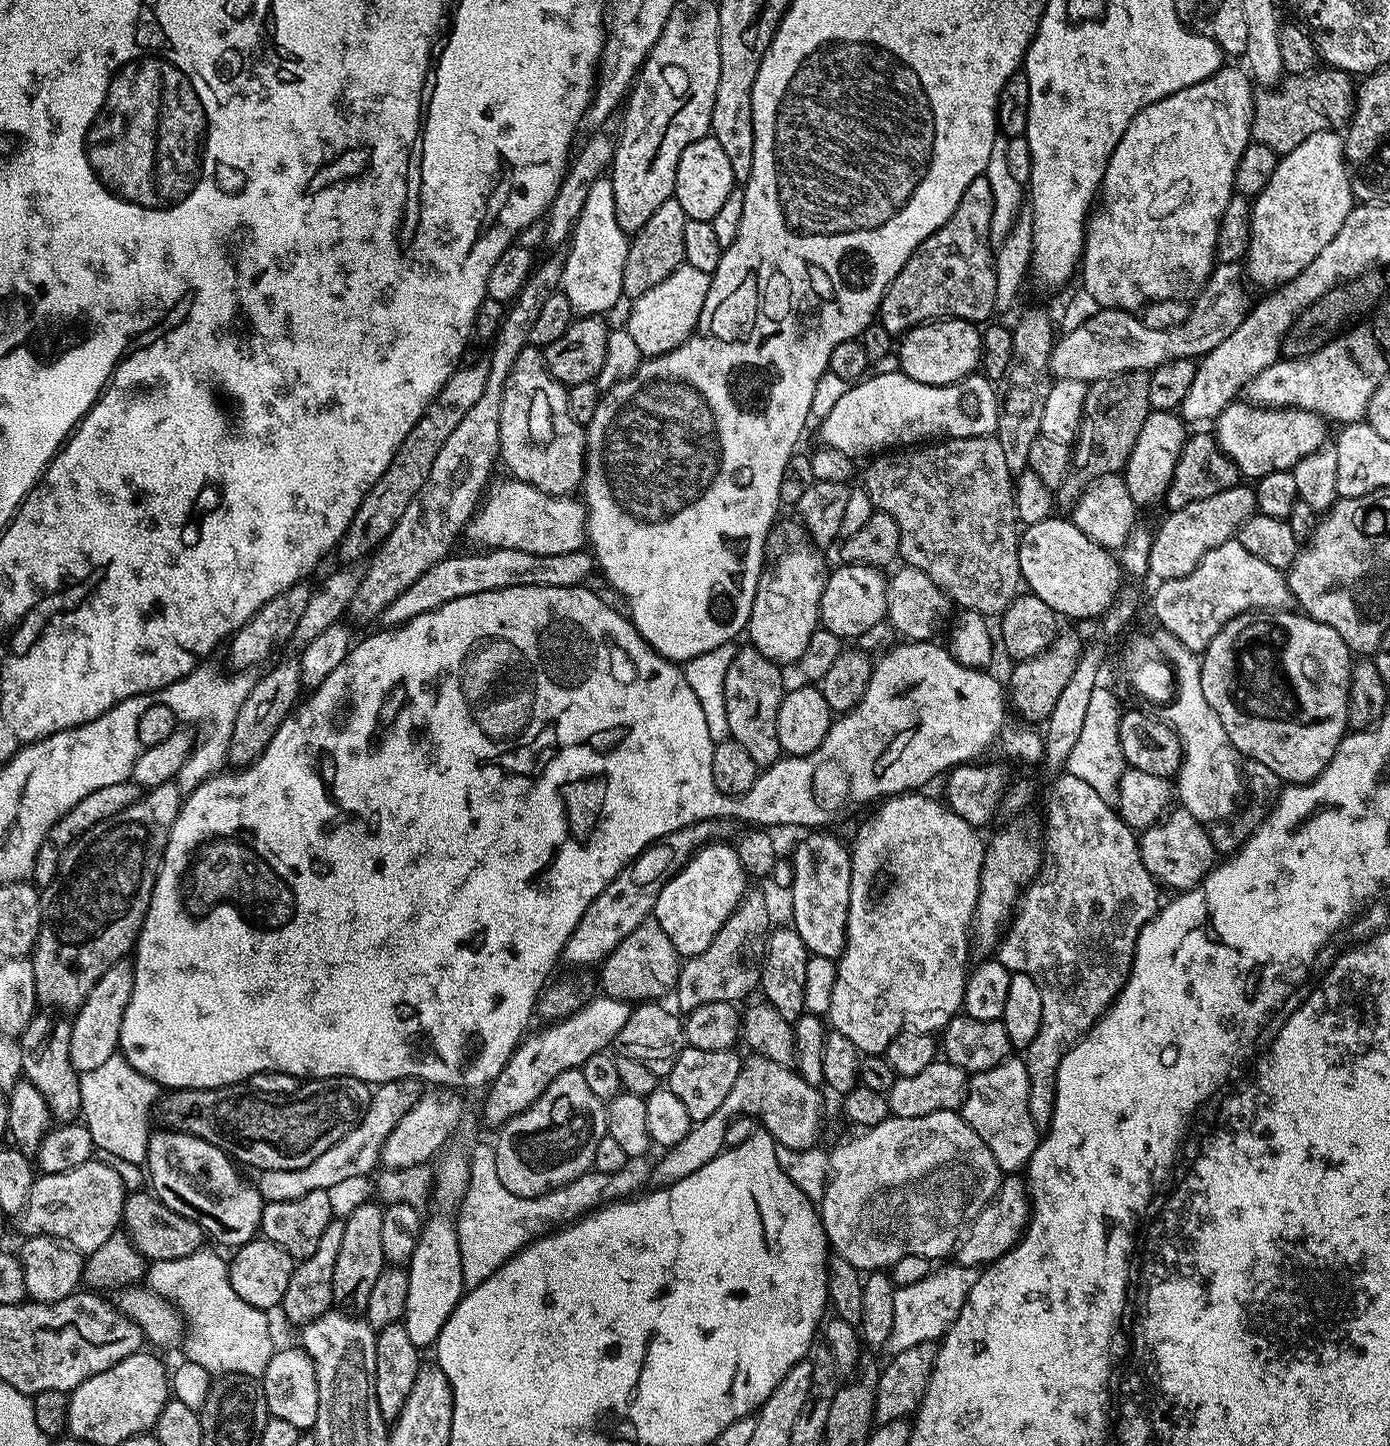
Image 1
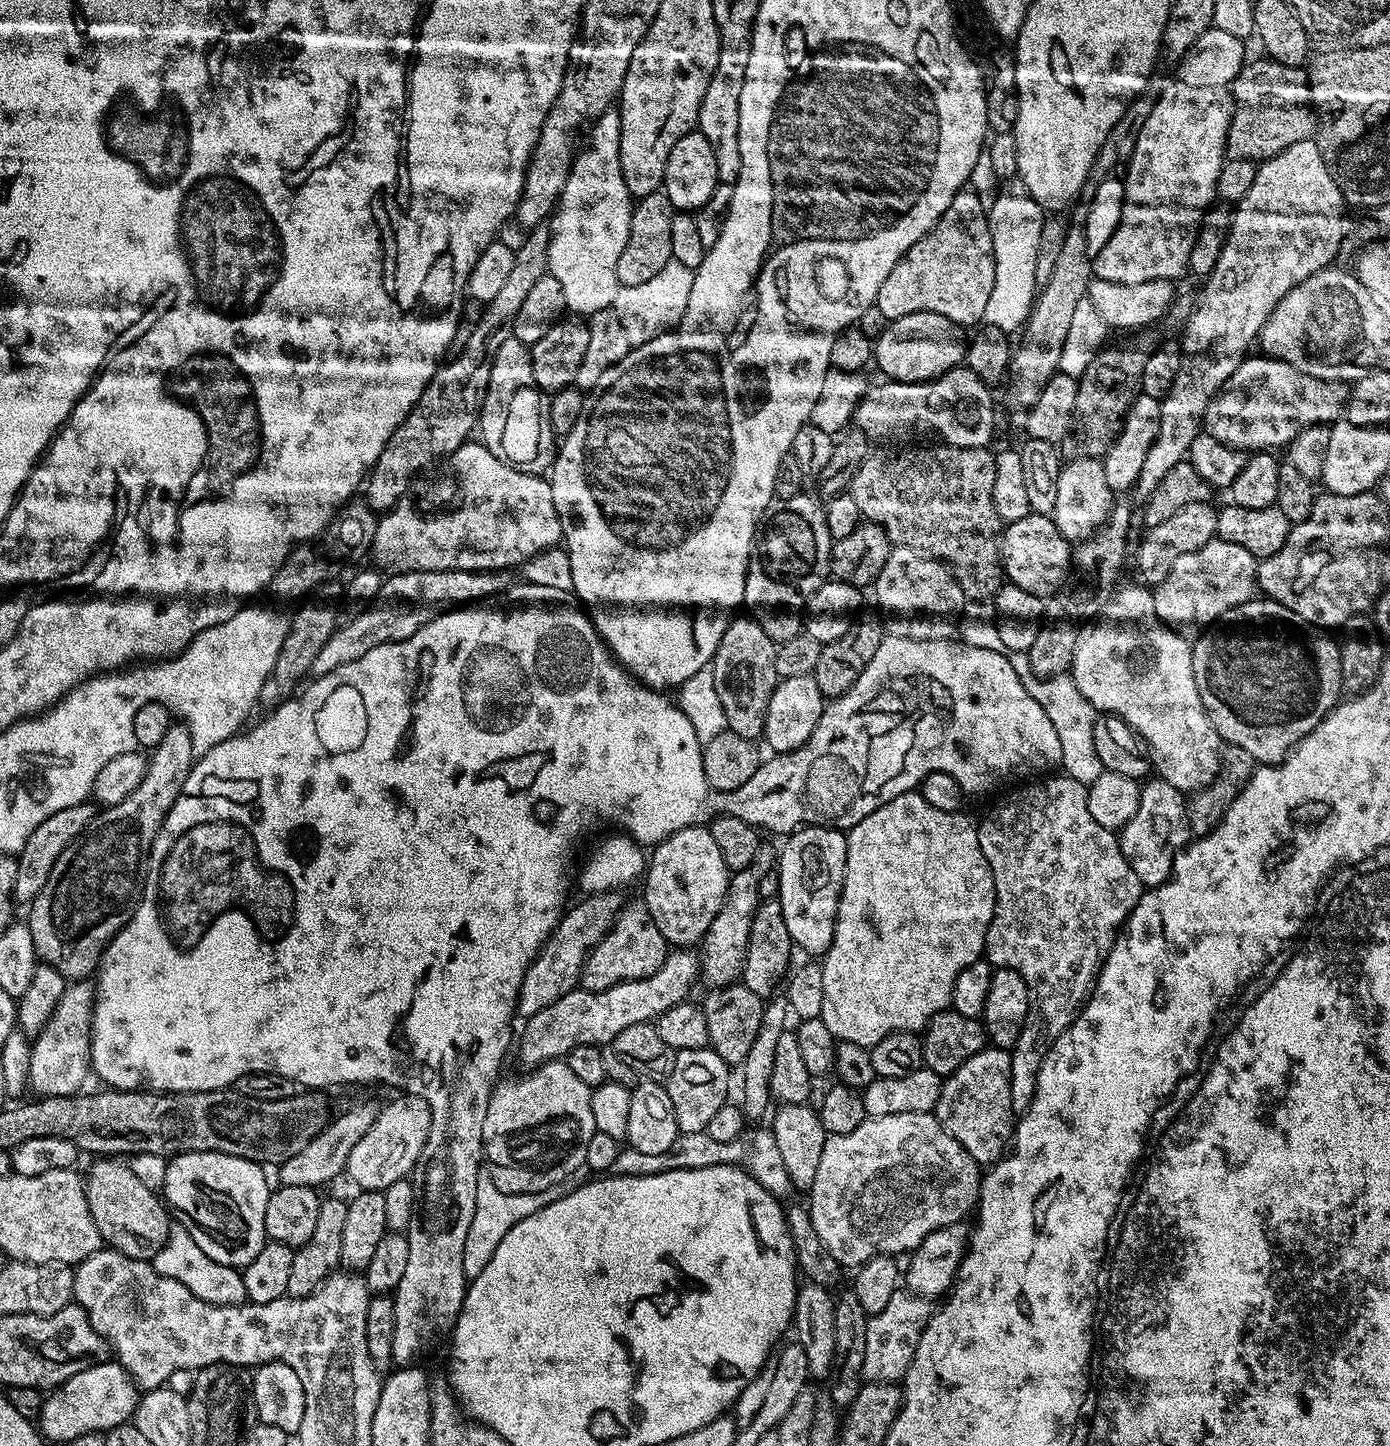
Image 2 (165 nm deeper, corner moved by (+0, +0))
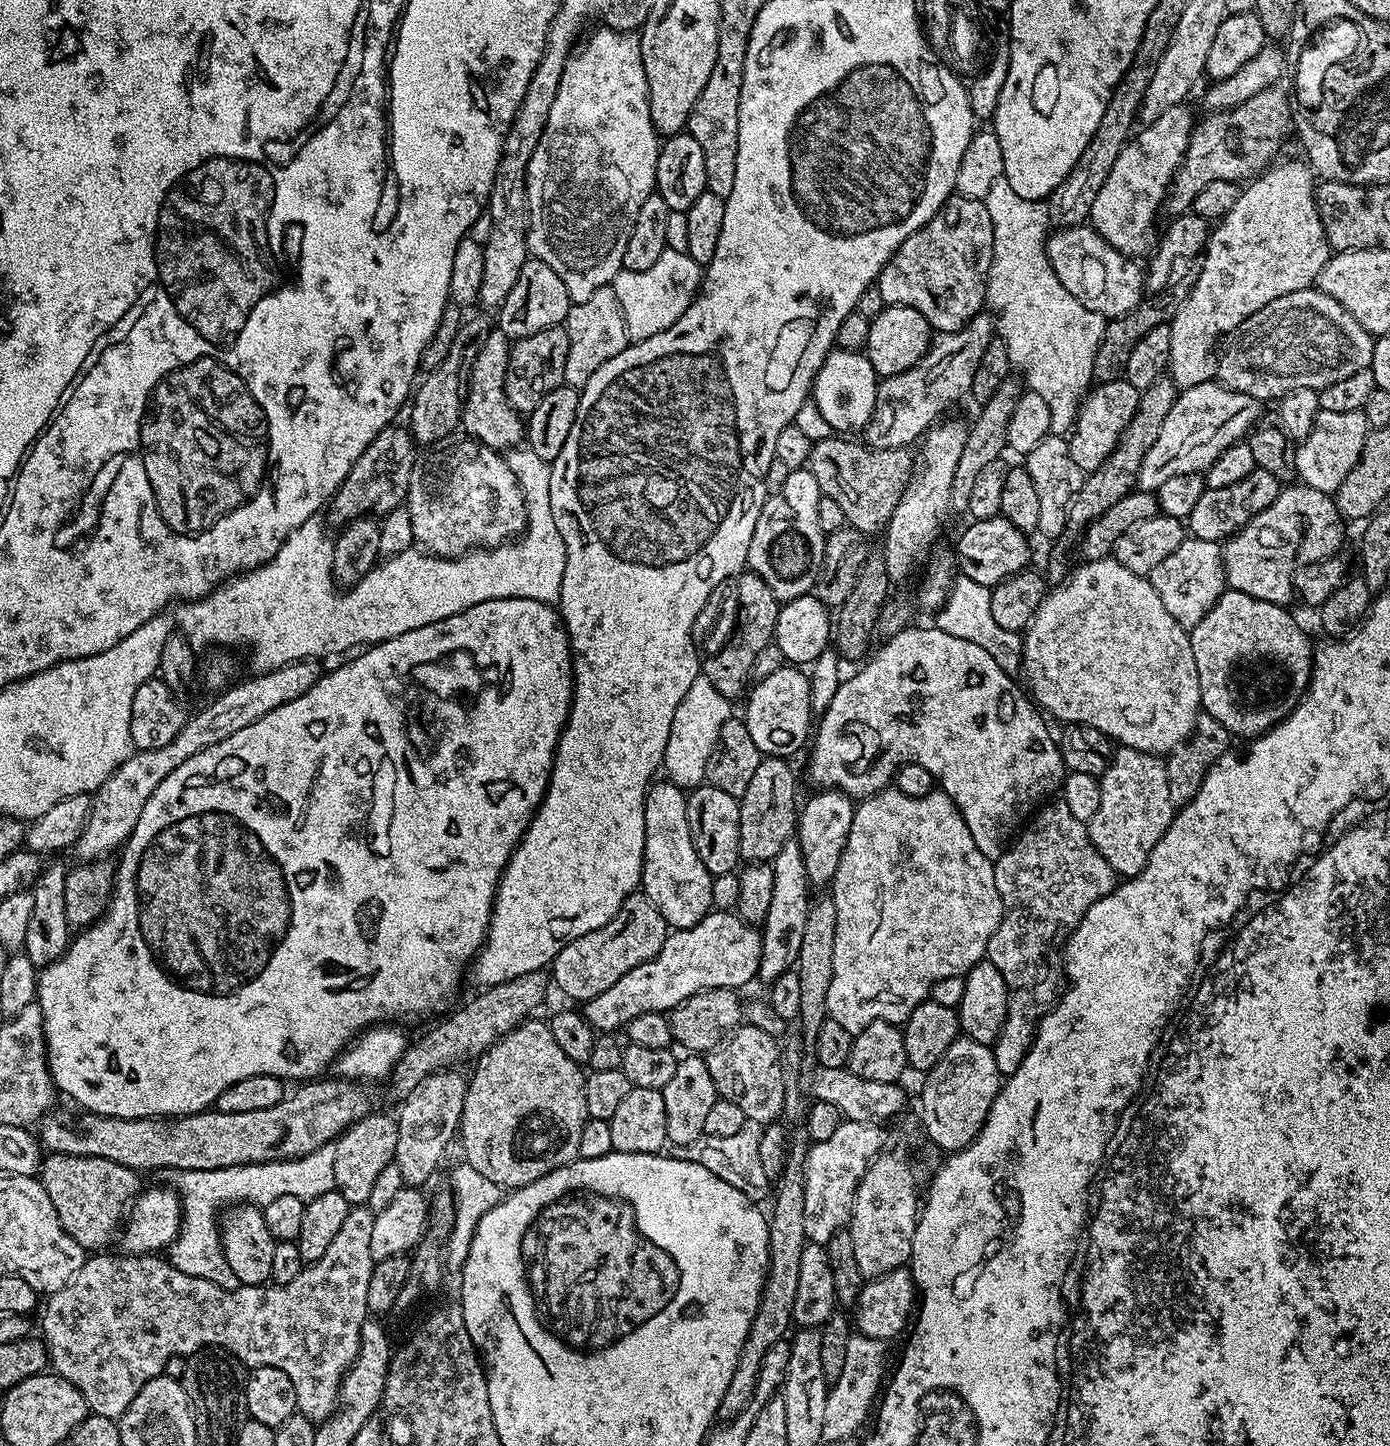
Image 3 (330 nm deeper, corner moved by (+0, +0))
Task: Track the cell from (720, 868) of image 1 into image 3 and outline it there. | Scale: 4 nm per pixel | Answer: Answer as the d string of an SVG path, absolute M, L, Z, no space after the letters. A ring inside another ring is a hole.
M653 783L644 793L644 869L640 883L643 895L659 910L669 929L693 928L713 907L714 877L702 866L690 838L685 789L663 783Z

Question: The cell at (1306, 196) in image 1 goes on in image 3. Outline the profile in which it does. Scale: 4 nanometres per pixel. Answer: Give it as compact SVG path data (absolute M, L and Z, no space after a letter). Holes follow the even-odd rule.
M1304 162L1279 164L1259 173L1241 191L1238 202L1234 202L1232 209L1211 229L1202 253L1202 263L1199 265L1200 273L1197 274L1188 297L1177 303L1175 312L1170 317L1170 354L1166 372L1169 377L1177 376L1174 380L1177 389L1209 383L1217 375L1216 343L1220 336L1227 332L1235 333L1248 316L1262 310L1274 299L1311 289L1315 285L1316 275L1322 270L1322 266L1326 266L1330 249L1316 209L1313 173Z

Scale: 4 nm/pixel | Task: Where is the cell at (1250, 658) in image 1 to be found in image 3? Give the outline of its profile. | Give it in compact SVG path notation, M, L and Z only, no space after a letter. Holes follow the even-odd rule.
M1226 590L1218 598L1216 605L1211 608L1197 624L1190 629L1192 637L1192 650L1194 652L1194 666L1198 670L1198 686L1200 687L1200 707L1207 715L1212 716L1222 724L1224 729L1233 737L1248 736L1244 738L1255 738L1263 736L1269 728L1279 724L1296 709L1304 693L1308 691L1308 683L1312 681L1312 665L1314 663L1314 644L1308 641L1308 636L1296 625L1294 617L1288 613L1287 607L1279 604L1271 604L1258 598L1250 598L1250 594Z

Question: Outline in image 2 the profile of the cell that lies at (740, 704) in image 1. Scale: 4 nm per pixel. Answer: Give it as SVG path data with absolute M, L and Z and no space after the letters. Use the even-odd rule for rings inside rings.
M748 614L743 615L737 620L729 619L722 642L718 642L718 650L712 655L710 667L714 674L714 687L718 689L718 698L722 701L722 710L726 710L727 731L755 741L763 737L766 710L778 683L774 670L778 644L768 637L766 630L762 630L759 620Z

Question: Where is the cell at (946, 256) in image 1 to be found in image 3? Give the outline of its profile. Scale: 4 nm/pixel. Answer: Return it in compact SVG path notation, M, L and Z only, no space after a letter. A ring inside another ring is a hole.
M953 194L910 238L906 238L884 263L878 289L885 305L901 304L918 310L937 333L965 328L985 307L985 288L992 258L992 224L983 200Z

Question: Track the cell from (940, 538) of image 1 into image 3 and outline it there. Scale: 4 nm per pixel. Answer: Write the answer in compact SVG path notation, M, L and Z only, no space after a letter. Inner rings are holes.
M841 438L837 444L827 444L830 458L824 460L824 446L812 445L807 467L814 474L823 495L834 498L842 506L845 521L857 533L879 533L894 514L909 480L914 475L911 451L908 448L870 448L852 438Z

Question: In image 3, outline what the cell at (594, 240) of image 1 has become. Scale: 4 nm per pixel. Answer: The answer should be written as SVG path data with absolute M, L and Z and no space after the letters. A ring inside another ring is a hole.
M601 29L592 36L592 41L568 61L568 65L562 70L562 78L558 86L558 94L554 98L554 104L550 106L550 112L546 118L546 126L538 146L528 163L526 173L526 231L528 234L528 250L535 259L546 262L568 291L568 298L572 304L581 304L594 294L594 290L606 288L611 285L616 273L621 271L624 262L624 251L628 235L632 233L632 223L636 221L638 210L646 198L653 195L656 186L656 163L660 153L661 137L652 125L652 119L648 114L648 83L645 78L645 70L642 66L642 54L640 53L640 37L624 30Z

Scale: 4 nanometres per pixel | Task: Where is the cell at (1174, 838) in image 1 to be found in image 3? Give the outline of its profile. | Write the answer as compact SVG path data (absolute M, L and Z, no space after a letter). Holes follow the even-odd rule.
M1120 746L1099 781L1100 805L1094 818L1087 821L1088 836L1117 877L1137 876L1174 815L1174 805L1168 801L1165 761L1151 752Z

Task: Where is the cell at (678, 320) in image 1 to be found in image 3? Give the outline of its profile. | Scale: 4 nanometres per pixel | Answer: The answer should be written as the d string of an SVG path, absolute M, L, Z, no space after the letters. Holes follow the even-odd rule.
M667 247L658 258L658 262L650 266L650 270L617 272L610 286L614 294L618 294L629 341L654 338L654 334L662 334L662 330L674 326L674 322L682 318L684 311L696 299L701 284L701 265L696 264L694 258L690 258L687 252L679 252Z

